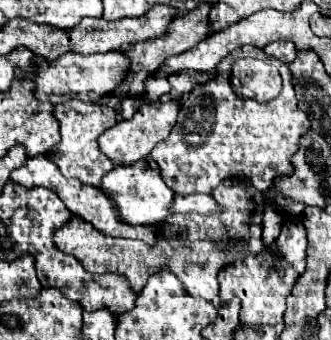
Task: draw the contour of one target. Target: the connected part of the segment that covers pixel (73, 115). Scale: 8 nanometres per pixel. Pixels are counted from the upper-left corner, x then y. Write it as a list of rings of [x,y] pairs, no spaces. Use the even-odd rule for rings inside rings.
[[[69,100],[65,104],[59,104],[53,108],[55,118],[59,120],[59,132],[61,140],[47,152],[47,158],[53,160],[61,174],[67,178],[77,178],[83,184],[99,186],[103,174],[107,174],[113,168],[113,162],[99,150],[97,138],[115,126],[117,112],[111,106],[99,106],[95,102],[81,102],[81,100]]]

